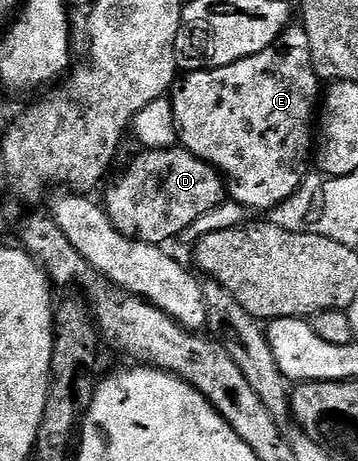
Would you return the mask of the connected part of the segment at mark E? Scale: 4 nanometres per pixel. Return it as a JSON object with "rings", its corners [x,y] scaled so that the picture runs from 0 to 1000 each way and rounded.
{"rings":[[[810,52],[763,100],[709,121],[687,121],[606,152],[517,158],[475,204],[492,297],[511,323],[615,371],[645,436],[684,451],[707,447],[715,456],[746,458],[774,438],[816,430],[863,375],[863,343],[877,325],[877,258],[897,204],[899,178],[872,145],[866,78],[846,54]]]}

